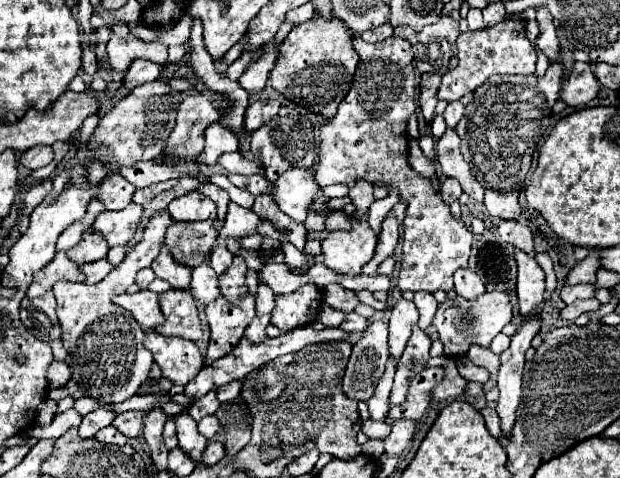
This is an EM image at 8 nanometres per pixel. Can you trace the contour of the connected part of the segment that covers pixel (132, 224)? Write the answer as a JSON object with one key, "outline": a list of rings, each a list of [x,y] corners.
{"outline":[[[131,202],[125,210],[119,212],[105,210],[103,214],[97,214],[91,230],[95,234],[101,234],[111,248],[115,246],[127,248],[137,232],[141,218],[143,218],[143,206]]]}

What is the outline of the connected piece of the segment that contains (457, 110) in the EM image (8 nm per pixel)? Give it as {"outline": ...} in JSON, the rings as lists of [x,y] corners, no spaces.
{"outline":[[[459,100],[449,102],[449,106],[445,110],[445,122],[447,122],[447,126],[457,126],[457,122],[463,116],[463,110],[465,110],[465,106]]]}

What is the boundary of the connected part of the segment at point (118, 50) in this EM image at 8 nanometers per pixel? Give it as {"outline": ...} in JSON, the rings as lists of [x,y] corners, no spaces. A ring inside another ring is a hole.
{"outline":[[[111,34],[107,42],[107,58],[111,70],[123,74],[129,64],[137,58],[149,58],[151,62],[157,62],[161,66],[167,64],[167,46],[153,40],[153,42],[143,42],[135,34],[129,34],[127,38],[119,38]]]}

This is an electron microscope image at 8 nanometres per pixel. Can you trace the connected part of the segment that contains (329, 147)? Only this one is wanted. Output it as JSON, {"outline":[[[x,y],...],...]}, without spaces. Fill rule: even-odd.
{"outline":[[[357,34],[353,46],[359,54],[359,66],[345,100],[337,114],[321,128],[319,164],[315,180],[319,186],[343,184],[353,188],[357,180],[367,180],[373,186],[397,188],[399,200],[407,202],[403,220],[403,260],[397,276],[401,292],[451,292],[453,274],[467,266],[473,234],[469,226],[455,218],[449,204],[431,186],[429,178],[417,174],[409,164],[407,120],[415,112],[415,72],[413,50],[403,38],[387,38],[377,44],[367,44]]]}

